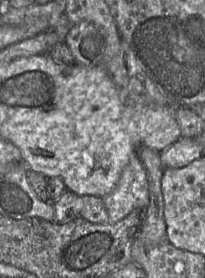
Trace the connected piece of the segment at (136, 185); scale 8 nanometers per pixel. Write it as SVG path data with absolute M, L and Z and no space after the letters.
M138 153L131 155L115 189L103 197L109 223L117 223L134 210L145 210L150 202L147 173Z

